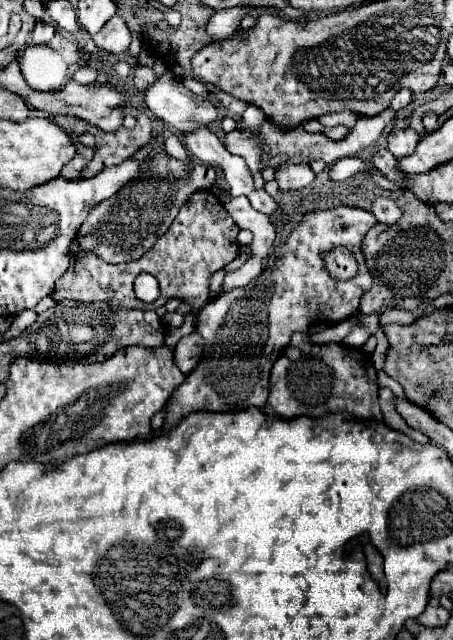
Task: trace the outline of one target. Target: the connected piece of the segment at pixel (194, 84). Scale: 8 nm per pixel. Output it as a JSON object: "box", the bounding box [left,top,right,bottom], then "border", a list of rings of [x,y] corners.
{"box":[183,79,209,98],"border":[[[185,79],[183,80],[183,84],[187,89],[192,91],[195,96],[201,96],[201,98],[207,98],[207,96],[209,96],[207,86],[197,79]]]}

